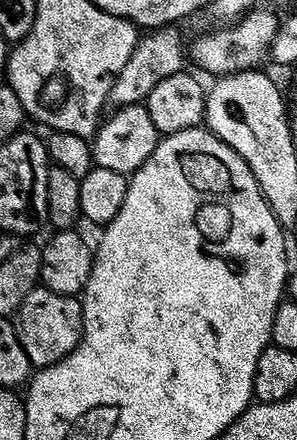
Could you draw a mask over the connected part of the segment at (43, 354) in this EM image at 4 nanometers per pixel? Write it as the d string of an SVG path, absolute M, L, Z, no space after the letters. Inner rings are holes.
M45 288L36 289L23 303L16 329L31 365L38 370L50 368L70 355L83 339L83 303L75 297L60 296Z

